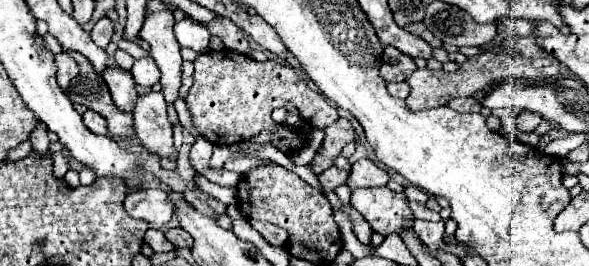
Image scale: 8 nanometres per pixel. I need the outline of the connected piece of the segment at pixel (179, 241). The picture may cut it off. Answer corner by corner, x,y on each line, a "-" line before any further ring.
172,228
166,232
166,238
176,246
176,248
190,248
192,246
192,236
184,232
182,228

